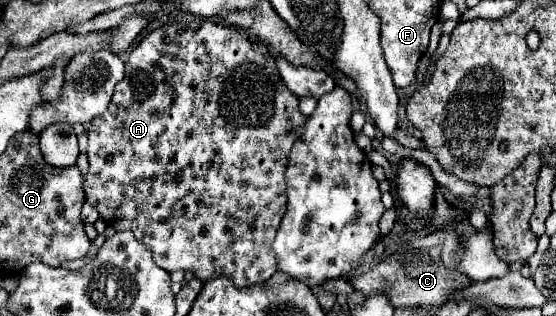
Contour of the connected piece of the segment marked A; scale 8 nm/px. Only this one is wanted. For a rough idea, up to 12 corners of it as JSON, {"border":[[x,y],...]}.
{"border":[[166,24],[88,128],[152,260],[276,272],[306,116],[262,42]]}

